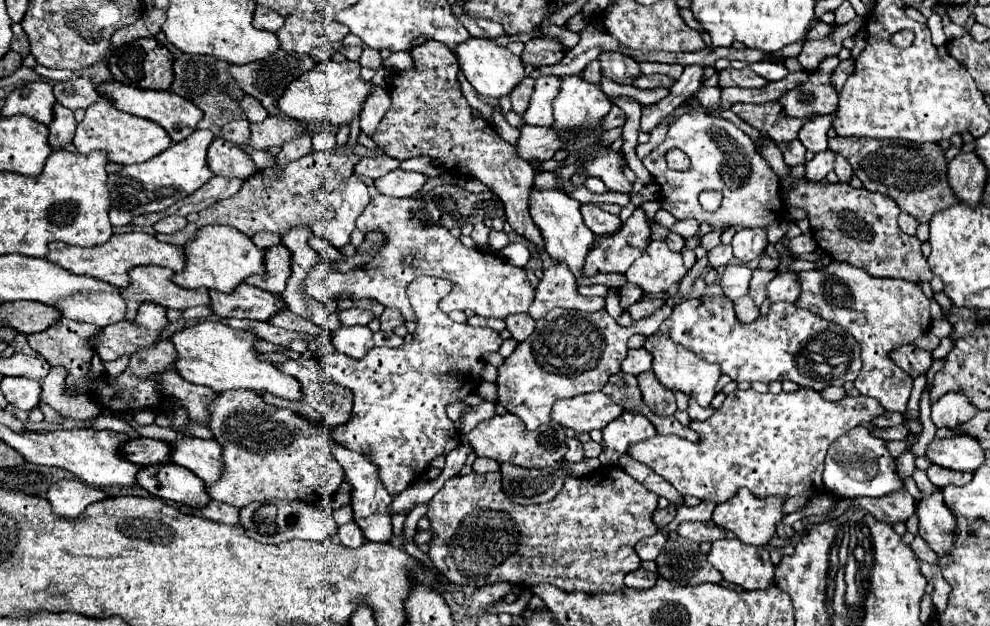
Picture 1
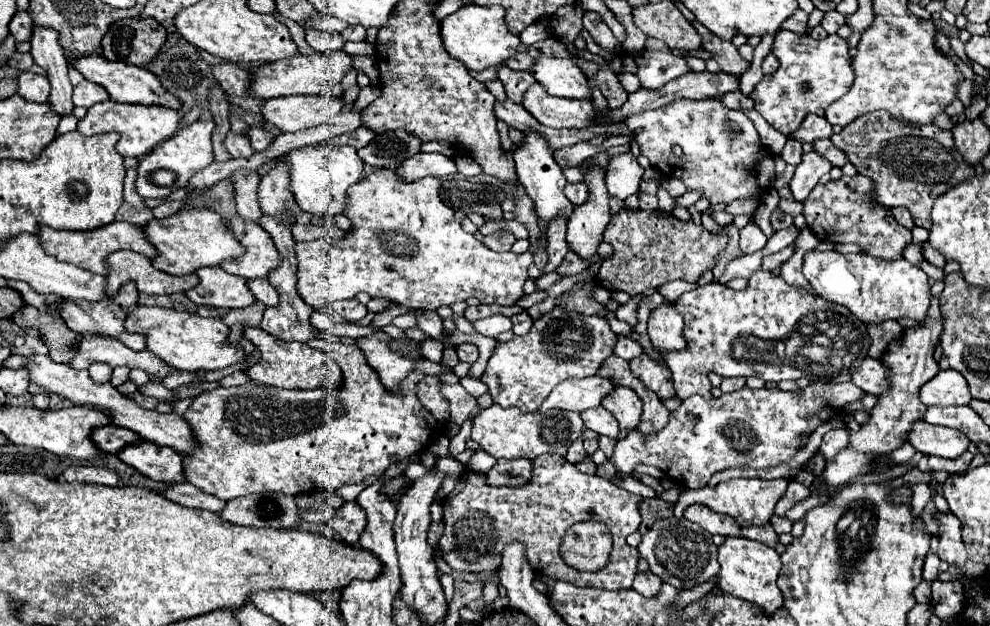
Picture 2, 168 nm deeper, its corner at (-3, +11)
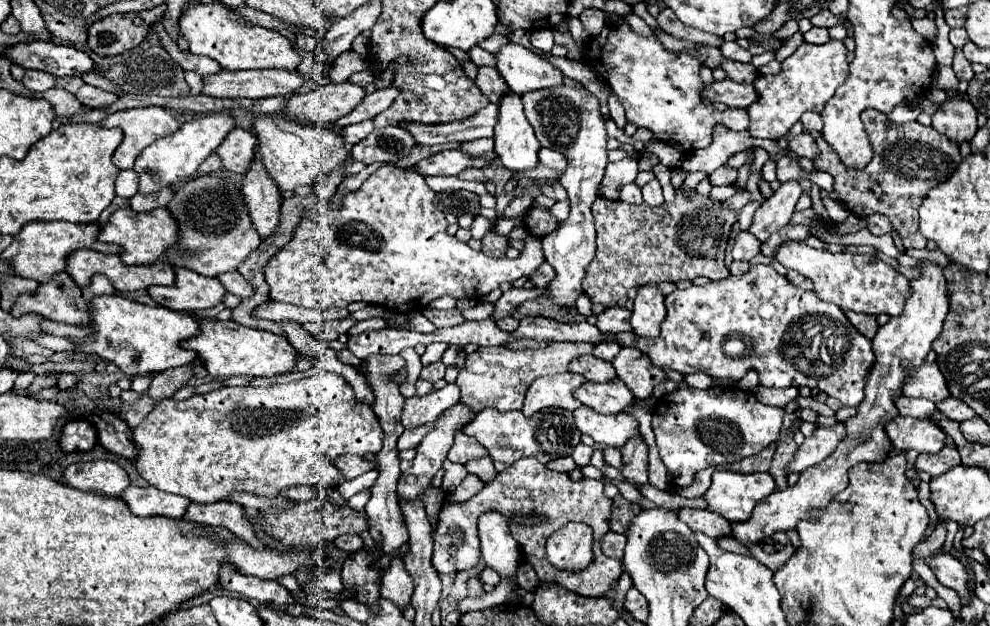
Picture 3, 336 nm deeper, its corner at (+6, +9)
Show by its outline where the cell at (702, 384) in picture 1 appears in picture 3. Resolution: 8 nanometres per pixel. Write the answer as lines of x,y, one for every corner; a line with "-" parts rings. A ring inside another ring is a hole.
645,283
637,289
635,307
631,311
631,325
639,337
657,337
659,325
665,319
663,295
655,283

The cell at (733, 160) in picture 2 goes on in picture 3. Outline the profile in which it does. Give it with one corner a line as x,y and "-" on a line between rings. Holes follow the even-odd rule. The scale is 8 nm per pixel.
619,17
617,23
607,23
599,35
589,37
585,59
621,99
627,121
651,129
655,141
663,141
683,153
711,145
715,125
725,125
731,131
749,129
745,109
729,107
719,111
701,103
699,93
703,81
699,77
699,59
685,51
667,51
659,37
635,33
623,17

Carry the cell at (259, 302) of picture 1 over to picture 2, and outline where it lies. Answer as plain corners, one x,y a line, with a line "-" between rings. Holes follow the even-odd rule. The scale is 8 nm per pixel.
204,267
198,269
196,275
200,283
186,293
196,305
244,309
256,303
244,277
230,275
222,267

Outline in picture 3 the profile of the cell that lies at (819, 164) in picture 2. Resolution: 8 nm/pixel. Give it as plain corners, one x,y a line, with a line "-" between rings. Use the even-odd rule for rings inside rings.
797,181
781,183
777,193
773,193
769,199
765,199
765,203
755,211
749,233
753,233
761,241
767,241
767,237
771,233
779,231
783,225
789,223
801,193
803,191

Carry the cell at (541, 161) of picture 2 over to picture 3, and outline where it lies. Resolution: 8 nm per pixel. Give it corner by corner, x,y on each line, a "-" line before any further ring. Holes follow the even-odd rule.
507,91
499,103
499,121
495,125
495,153
511,171
523,171
539,163
539,141
525,119
521,95

